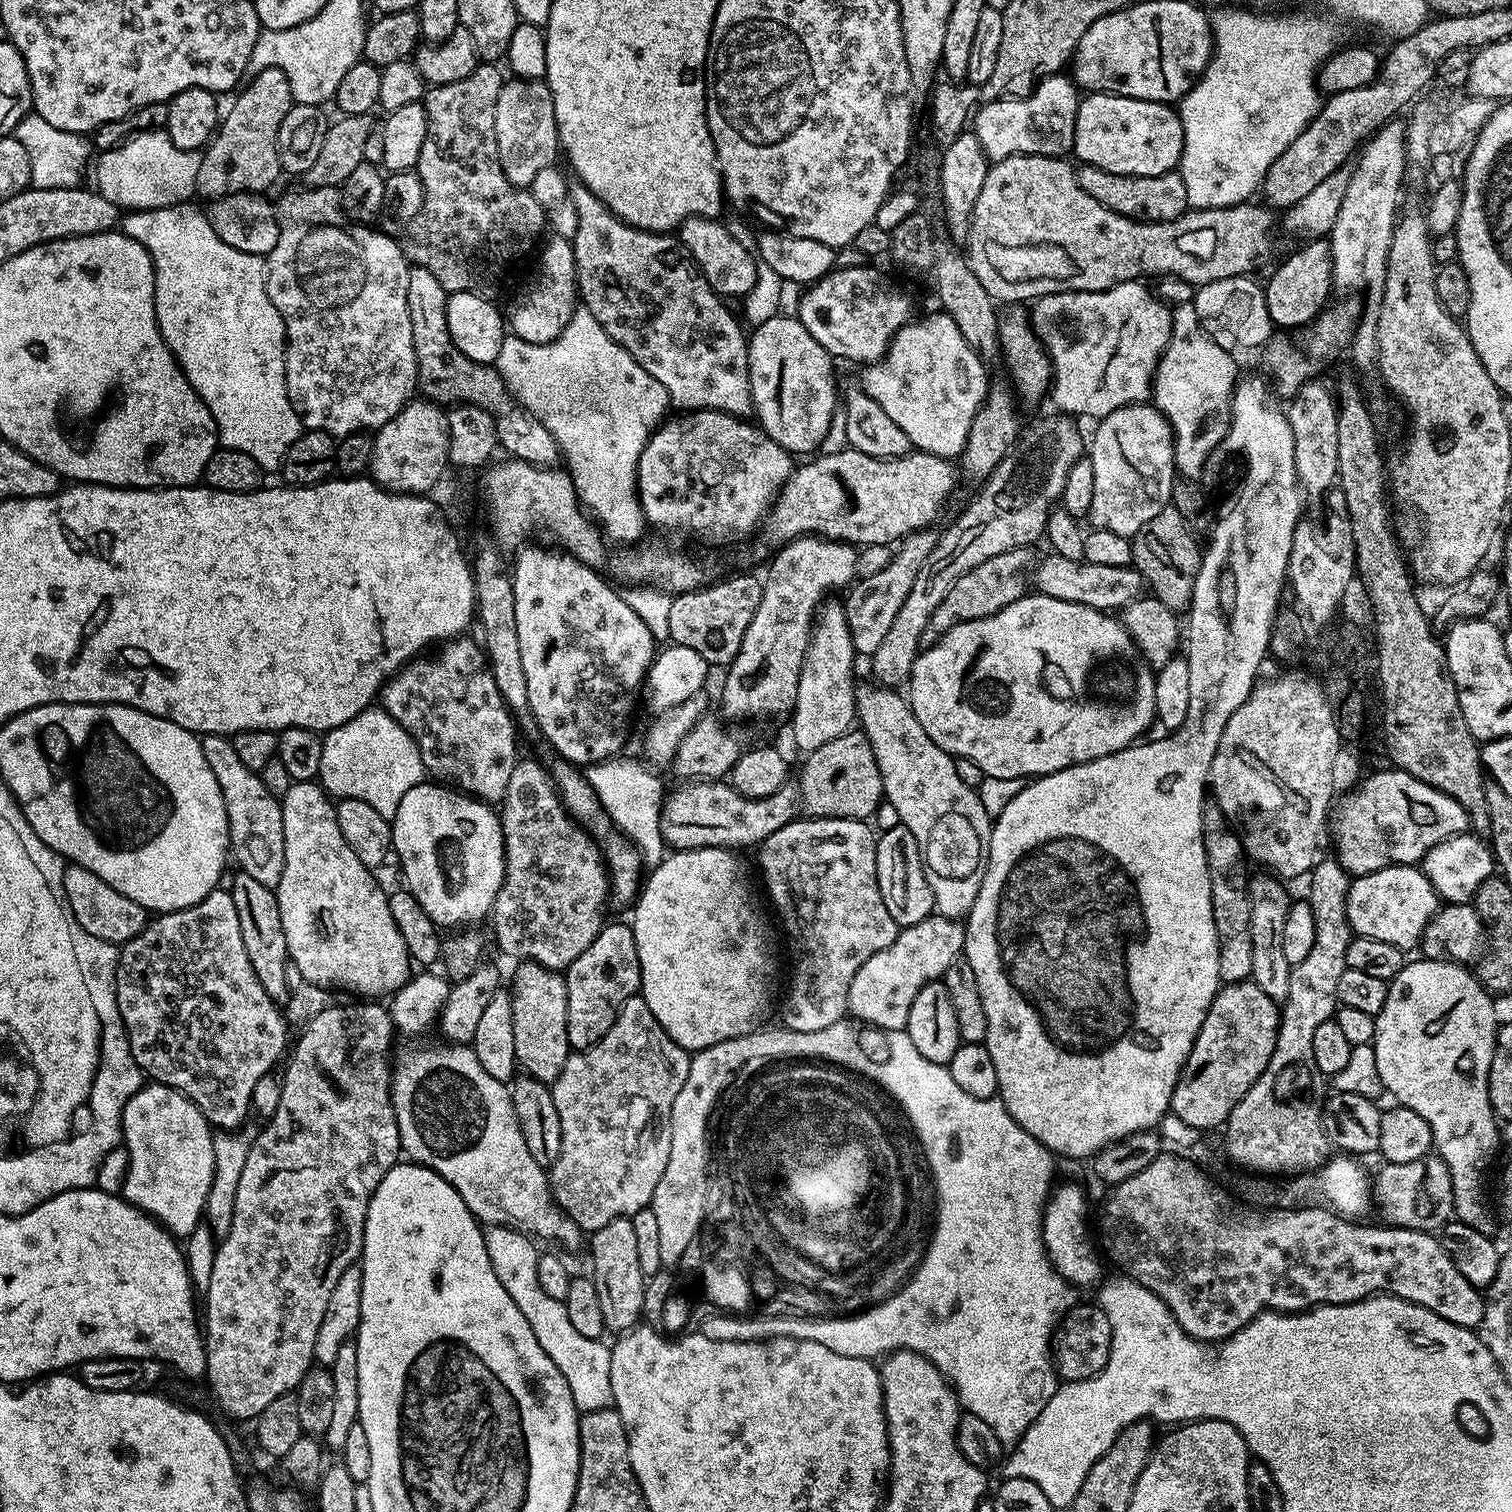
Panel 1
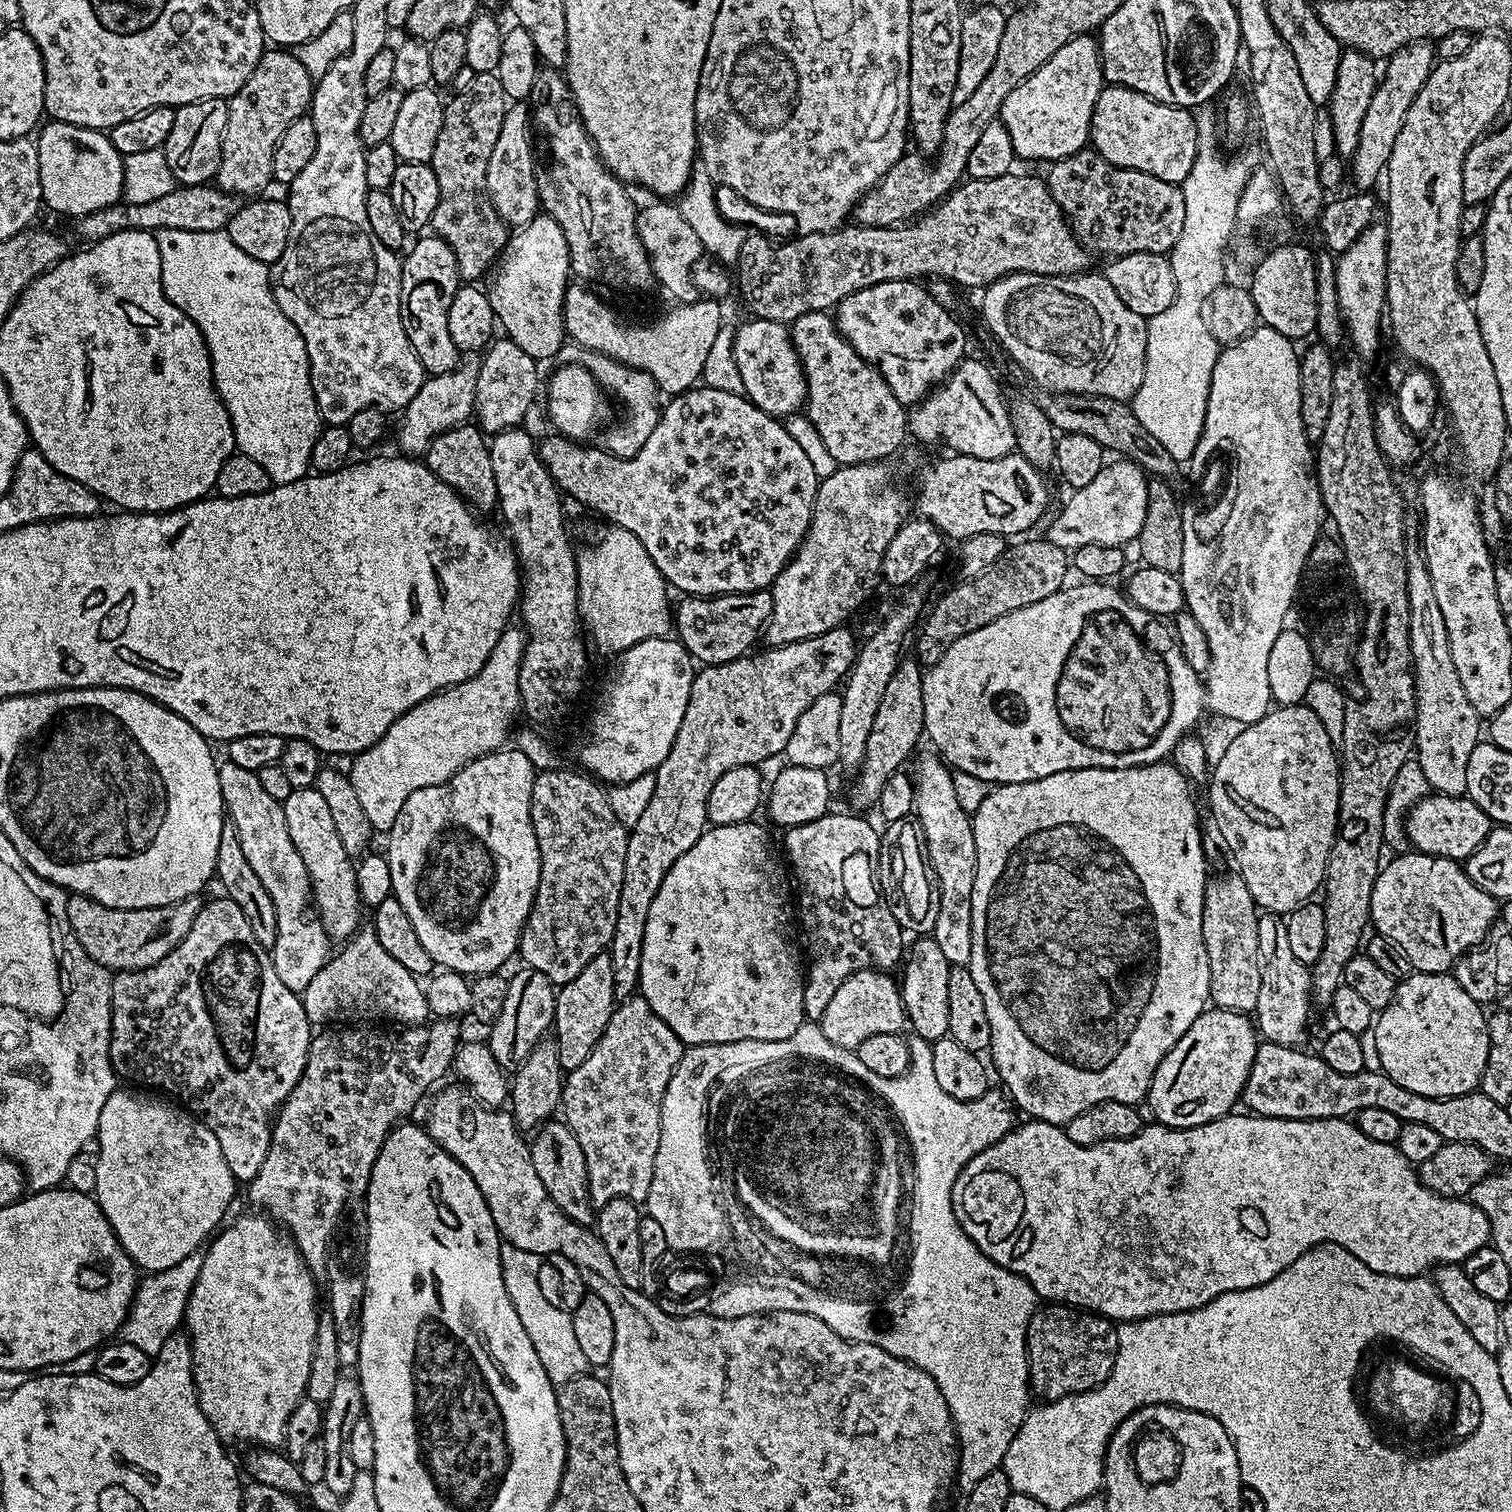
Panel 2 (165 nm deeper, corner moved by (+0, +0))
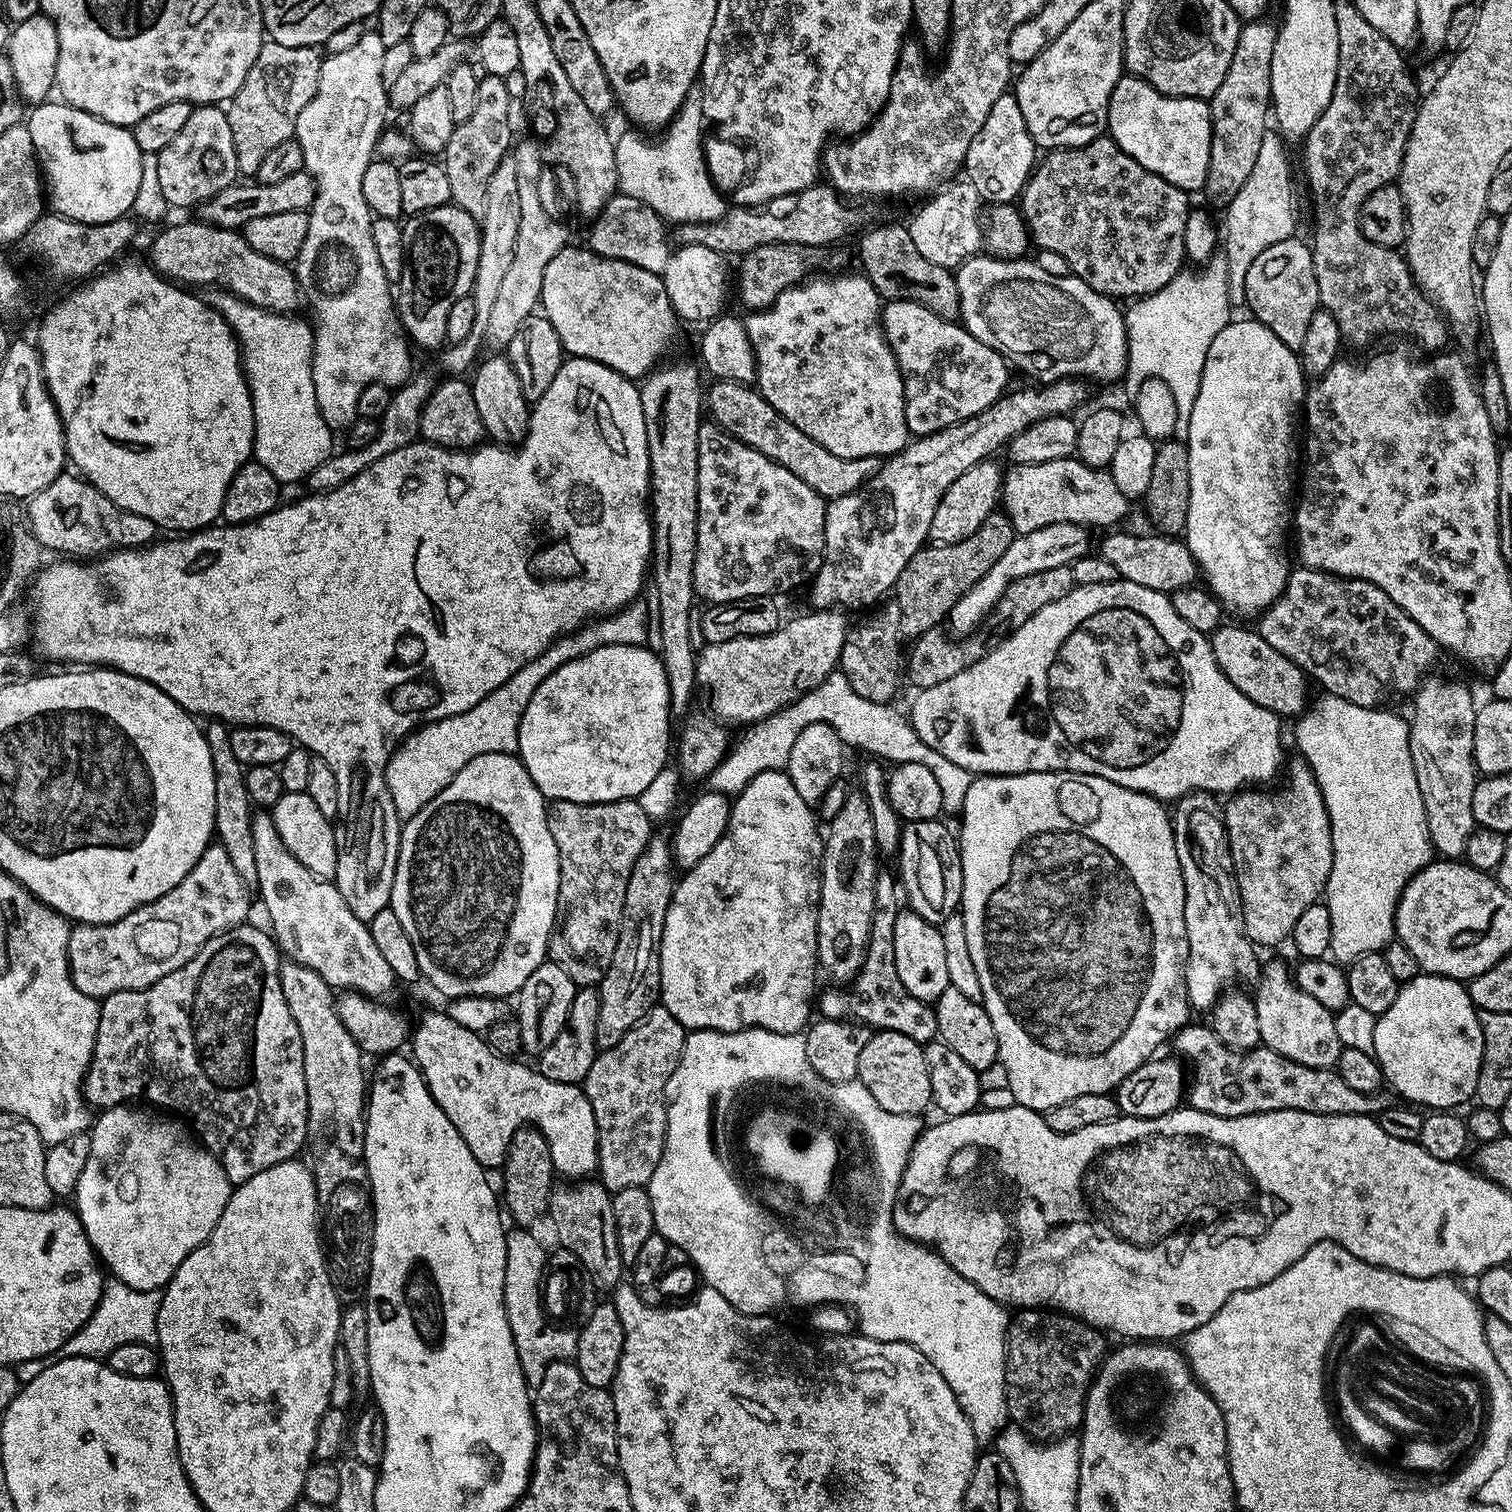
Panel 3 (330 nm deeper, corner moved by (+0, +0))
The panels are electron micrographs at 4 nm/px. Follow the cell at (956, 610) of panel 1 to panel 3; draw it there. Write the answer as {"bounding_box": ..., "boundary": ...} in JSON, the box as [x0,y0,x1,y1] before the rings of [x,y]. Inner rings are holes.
{"bounding_box":[906,566,1074,689],"boundary":[[[1054,566],[1050,570],[1038,570],[1038,574],[1026,574],[1010,586],[998,598],[992,607],[992,612],[968,636],[953,638],[947,631],[931,628],[911,641],[912,653],[906,656],[906,680],[913,684],[913,689],[938,686],[938,682],[946,682],[946,678],[954,678],[954,674],[962,674],[966,666],[974,666],[990,650],[994,650],[1008,637],[1022,622],[1034,618],[1042,606],[1050,606],[1050,602],[1058,602],[1058,598],[1066,598],[1074,587],[1074,574],[1069,566]]]}

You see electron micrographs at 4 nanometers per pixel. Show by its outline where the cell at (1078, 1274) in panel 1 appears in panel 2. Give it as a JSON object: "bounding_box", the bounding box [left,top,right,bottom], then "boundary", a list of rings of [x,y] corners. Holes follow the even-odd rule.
{"bounding_box":[952,1114,1492,1322],"boundary":[[[1229,1114],[1220,1120],[1206,1122],[1188,1129],[1166,1128],[1157,1122],[1141,1128],[1138,1134],[1121,1140],[1104,1140],[1094,1146],[1078,1146],[1070,1142],[1063,1127],[1044,1120],[1029,1119],[1016,1126],[998,1142],[982,1150],[966,1162],[954,1182],[952,1206],[954,1218],[962,1230],[998,1266],[1018,1274],[1035,1290],[1041,1301],[1056,1306],[1079,1308],[1105,1316],[1113,1322],[1141,1320],[1158,1314],[1189,1312],[1210,1303],[1222,1294],[1262,1286],[1270,1282],[1295,1260],[1302,1258],[1317,1244],[1337,1244],[1358,1262],[1387,1276],[1419,1276],[1441,1264],[1460,1264],[1474,1250],[1489,1243],[1492,1231],[1486,1214],[1468,1198],[1439,1196],[1420,1183],[1417,1169],[1408,1163],[1395,1144],[1374,1142],[1366,1138],[1351,1119],[1342,1120],[1279,1120],[1269,1116]]]}

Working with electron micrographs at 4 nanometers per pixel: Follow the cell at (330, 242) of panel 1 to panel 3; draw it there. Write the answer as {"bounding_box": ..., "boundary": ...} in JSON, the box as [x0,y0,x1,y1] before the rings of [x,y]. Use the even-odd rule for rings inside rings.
{"bounding_box":[294,30,413,430],"boundary":[[[366,30],[362,38],[358,38],[355,46],[342,50],[333,56],[325,55],[320,61],[320,77],[318,78],[318,90],[310,102],[306,102],[302,114],[298,114],[296,123],[296,135],[294,139],[302,146],[302,158],[304,159],[304,171],[312,175],[316,181],[316,197],[311,208],[308,209],[308,229],[306,230],[306,242],[302,242],[302,250],[298,250],[294,261],[296,281],[300,284],[303,303],[308,304],[312,311],[311,319],[314,321],[314,346],[312,347],[312,377],[314,378],[314,394],[318,398],[318,410],[326,422],[326,426],[333,430],[347,430],[357,420],[356,407],[358,406],[358,394],[366,390],[371,384],[385,384],[386,387],[396,390],[407,383],[413,375],[412,352],[410,341],[400,323],[397,305],[394,296],[388,293],[390,282],[386,278],[386,270],[382,270],[382,262],[378,262],[378,253],[374,247],[374,238],[370,234],[370,226],[373,222],[372,211],[366,206],[366,198],[362,194],[362,178],[366,178],[366,166],[370,166],[376,156],[376,143],[380,140],[381,132],[385,131],[384,119],[390,113],[388,103],[388,90],[382,82],[382,38],[374,30]]]}

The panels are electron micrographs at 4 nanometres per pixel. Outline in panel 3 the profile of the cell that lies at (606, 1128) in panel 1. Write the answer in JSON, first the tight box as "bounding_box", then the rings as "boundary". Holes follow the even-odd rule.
{"bounding_box":[582,1006,685,1194],"boundary":[[[653,1006],[643,1020],[625,1034],[622,1042],[597,1055],[594,1066],[590,1066],[590,1074],[586,1074],[582,1087],[586,1098],[590,1098],[590,1110],[594,1110],[594,1122],[598,1126],[598,1179],[613,1194],[630,1186],[647,1186],[654,1170],[658,1170],[668,1133],[668,1103],[664,1101],[666,1082],[670,1082],[670,1074],[674,1074],[674,1066],[678,1066],[685,1035],[685,1028],[670,1010]]]}

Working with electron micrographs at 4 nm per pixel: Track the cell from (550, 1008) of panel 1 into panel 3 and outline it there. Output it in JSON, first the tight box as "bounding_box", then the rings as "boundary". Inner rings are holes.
{"bounding_box":[502,1126,554,1226],"boundary":[[[535,1126],[518,1129],[514,1138],[510,1138],[510,1146],[504,1156],[504,1192],[502,1188],[502,1204],[520,1226],[532,1226],[539,1216],[543,1217],[548,1210],[548,1199],[554,1187],[554,1169],[550,1158],[550,1146],[546,1138]]]}

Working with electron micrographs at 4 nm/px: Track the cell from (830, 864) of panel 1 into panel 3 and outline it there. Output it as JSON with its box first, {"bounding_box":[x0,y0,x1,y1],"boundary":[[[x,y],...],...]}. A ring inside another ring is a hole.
{"bounding_box":[818,870,938,1045],"boundary":[[[880,870],[876,873],[872,929],[868,948],[864,951],[864,965],[851,981],[852,989],[843,992],[840,989],[843,987],[836,986],[833,987],[836,988],[833,992],[821,991],[818,996],[818,1012],[826,1020],[859,1022],[872,1030],[906,1034],[906,1038],[914,1038],[914,1042],[925,1045],[937,1039],[938,1018],[935,1007],[914,998],[914,994],[910,994],[906,986],[902,986],[902,978],[898,978],[898,966],[894,966],[894,918],[898,911],[898,880],[889,872]]]}

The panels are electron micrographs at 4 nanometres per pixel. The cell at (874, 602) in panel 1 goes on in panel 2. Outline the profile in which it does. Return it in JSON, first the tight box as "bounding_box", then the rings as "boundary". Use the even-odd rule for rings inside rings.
{"bounding_box":[607,626,858,998],"boundary":[[[841,626],[834,630],[826,630],[826,634],[818,634],[814,638],[798,640],[794,644],[772,646],[767,650],[769,652],[757,651],[755,654],[745,654],[730,662],[709,664],[701,667],[693,675],[690,686],[690,702],[686,702],[686,714],[682,714],[682,726],[678,726],[678,738],[674,738],[674,746],[670,746],[670,754],[666,754],[666,758],[656,767],[654,773],[656,781],[650,802],[642,810],[638,822],[632,825],[628,834],[626,870],[622,870],[622,894],[618,898],[618,922],[614,922],[614,938],[607,949],[608,956],[614,962],[614,990],[617,997],[627,998],[637,991],[640,982],[640,967],[642,966],[642,938],[646,934],[646,914],[650,914],[650,902],[654,902],[654,894],[658,894],[658,886],[662,886],[662,878],[666,878],[670,866],[674,866],[674,862],[678,862],[678,858],[682,858],[682,854],[686,854],[686,850],[690,850],[690,846],[694,846],[694,842],[698,842],[698,838],[709,827],[706,802],[710,798],[710,790],[714,790],[714,782],[718,782],[718,778],[722,778],[722,774],[726,774],[726,770],[734,770],[738,766],[747,764],[760,766],[763,765],[763,760],[768,760],[771,756],[779,757],[784,751],[786,742],[790,742],[790,734],[794,734],[794,726],[798,726],[798,718],[802,718],[806,706],[810,706],[810,702],[814,702],[814,698],[822,698],[822,694],[833,691],[852,671],[852,665],[856,663],[858,640],[852,637],[848,626]]]}

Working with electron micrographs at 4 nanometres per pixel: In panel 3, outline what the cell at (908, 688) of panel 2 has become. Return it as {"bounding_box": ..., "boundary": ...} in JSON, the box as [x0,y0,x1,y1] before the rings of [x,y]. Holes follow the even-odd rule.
{"bounding_box":[894,510,1017,638],"boundary":[[[997,510],[991,512],[970,538],[962,538],[962,542],[929,543],[919,548],[914,558],[906,562],[906,570],[902,570],[894,589],[894,599],[901,611],[901,637],[915,638],[931,628],[940,628],[947,621],[954,602],[958,602],[958,598],[973,588],[998,558],[1002,558],[1006,546],[1010,546],[1017,535],[1008,513]]]}

